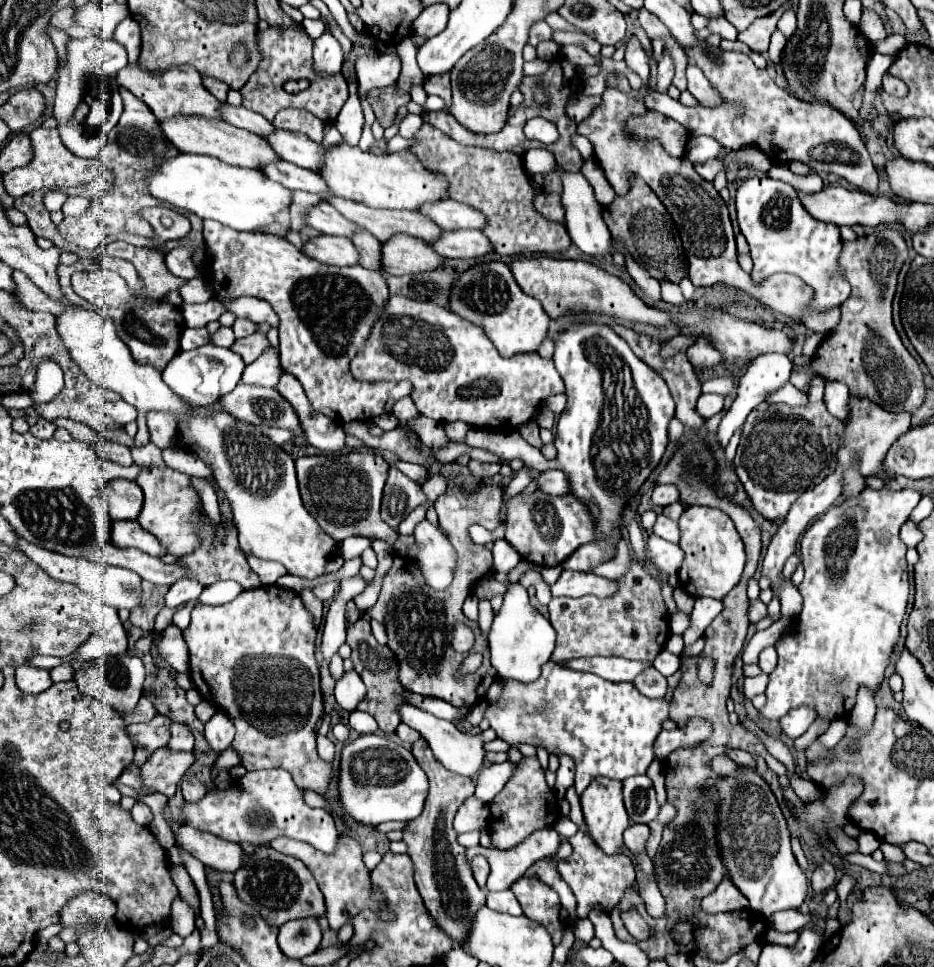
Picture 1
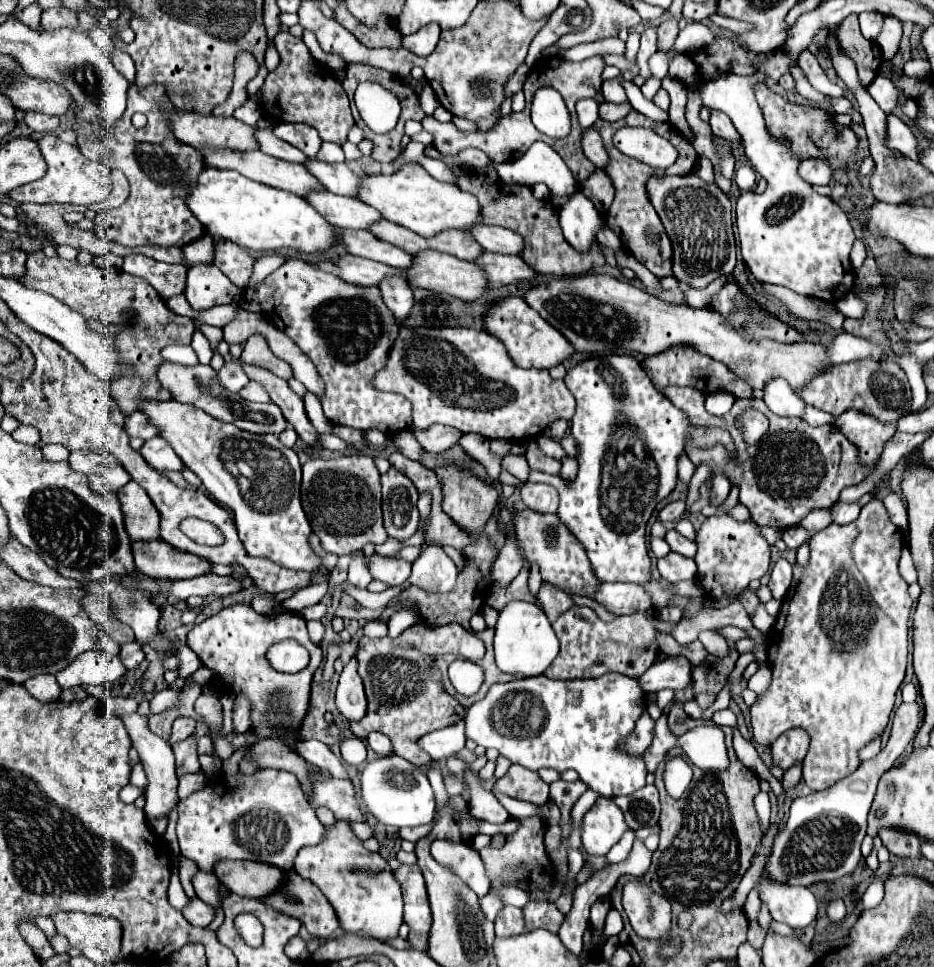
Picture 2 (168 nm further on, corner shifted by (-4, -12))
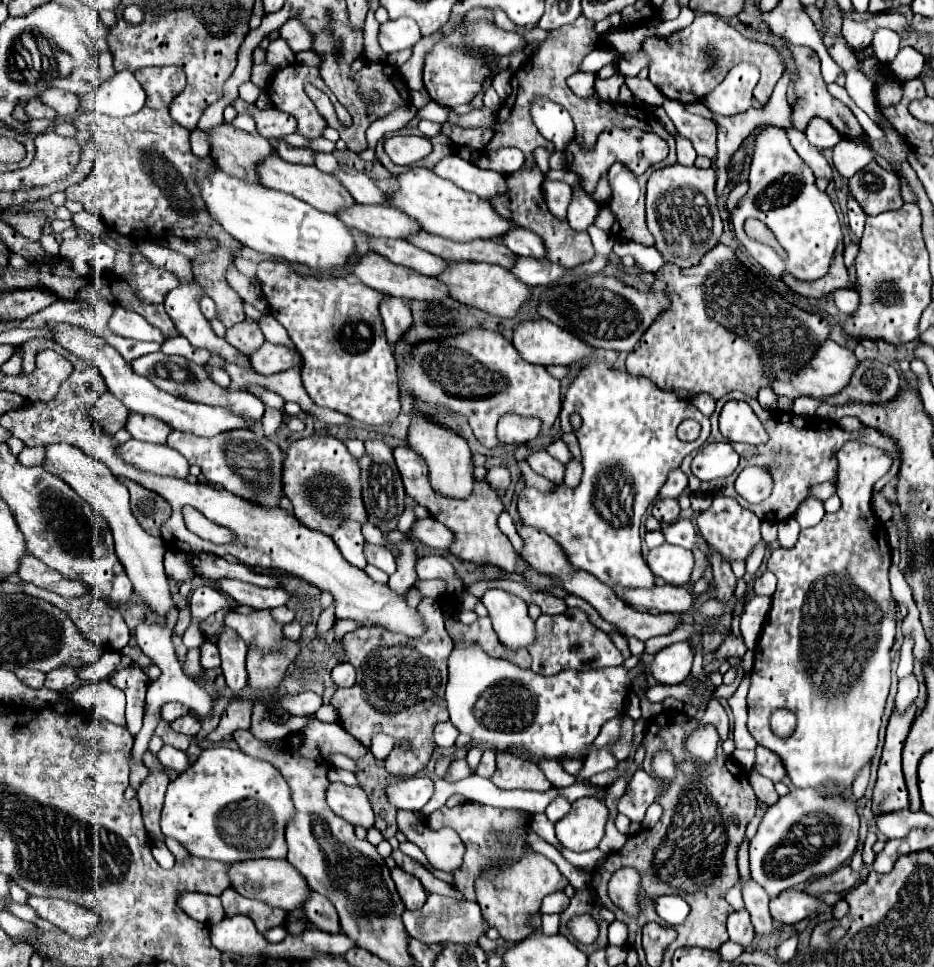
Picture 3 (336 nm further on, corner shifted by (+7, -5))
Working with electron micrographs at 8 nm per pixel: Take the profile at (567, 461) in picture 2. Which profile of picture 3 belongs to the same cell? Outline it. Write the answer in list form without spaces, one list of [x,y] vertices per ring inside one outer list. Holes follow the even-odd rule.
[[[570,460],[570,462],[566,464],[566,478],[564,478],[564,484],[568,484],[568,486],[578,486],[580,478],[582,478],[582,466],[580,466],[580,462]]]

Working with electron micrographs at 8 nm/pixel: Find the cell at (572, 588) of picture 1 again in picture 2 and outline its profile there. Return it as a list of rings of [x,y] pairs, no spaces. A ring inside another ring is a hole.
[[[601,583],[593,599],[615,615],[633,615],[643,609],[653,609],[651,595],[637,583]]]

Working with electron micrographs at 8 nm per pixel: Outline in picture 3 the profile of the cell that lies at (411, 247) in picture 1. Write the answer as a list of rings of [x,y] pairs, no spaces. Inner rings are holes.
[[[450,262],[448,270],[438,276],[440,282],[448,284],[450,296],[466,306],[474,306],[486,314],[500,318],[514,318],[524,302],[530,300],[530,288],[520,282],[510,270],[494,264],[476,264],[476,262]]]

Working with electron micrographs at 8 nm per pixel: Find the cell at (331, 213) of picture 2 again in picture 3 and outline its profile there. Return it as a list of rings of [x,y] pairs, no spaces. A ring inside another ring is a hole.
[[[356,204],[340,212],[340,220],[348,228],[356,228],[366,232],[368,236],[378,238],[410,238],[412,234],[420,232],[422,226],[408,218],[404,212],[392,206],[364,206]]]

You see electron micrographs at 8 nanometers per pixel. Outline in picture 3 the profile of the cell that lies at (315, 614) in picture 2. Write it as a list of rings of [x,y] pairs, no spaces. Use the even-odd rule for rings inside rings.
[[[280,606],[280,608],[274,608],[274,610],[270,610],[270,612],[272,612],[272,618],[274,618],[278,624],[282,624],[282,626],[294,620],[294,612],[292,612],[288,606]]]

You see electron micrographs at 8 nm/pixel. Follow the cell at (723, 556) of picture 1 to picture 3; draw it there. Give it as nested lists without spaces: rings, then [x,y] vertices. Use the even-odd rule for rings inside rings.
[[[714,498],[712,506],[696,518],[700,534],[706,538],[706,542],[716,548],[728,562],[732,560],[746,560],[748,554],[754,550],[754,546],[760,542],[760,518],[756,518],[750,510],[742,508],[732,498]]]

